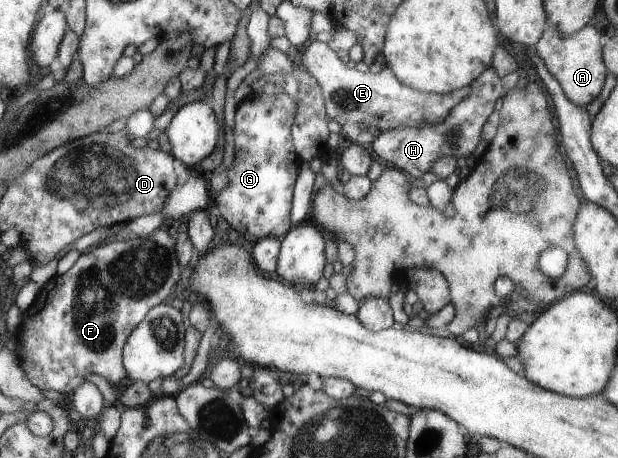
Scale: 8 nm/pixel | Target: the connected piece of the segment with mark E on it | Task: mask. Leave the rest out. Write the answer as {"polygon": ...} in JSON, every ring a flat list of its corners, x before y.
{"polygon":[[312,42,305,50,300,49,301,63,305,69,319,81,324,95,326,114,341,125,343,132,352,142,359,145,371,145,385,131,395,127,435,126,443,123,450,111,458,106,471,87,463,87,446,94,425,93,403,85,394,71,387,66,379,73,367,70,361,72,337,57,326,43]]}

